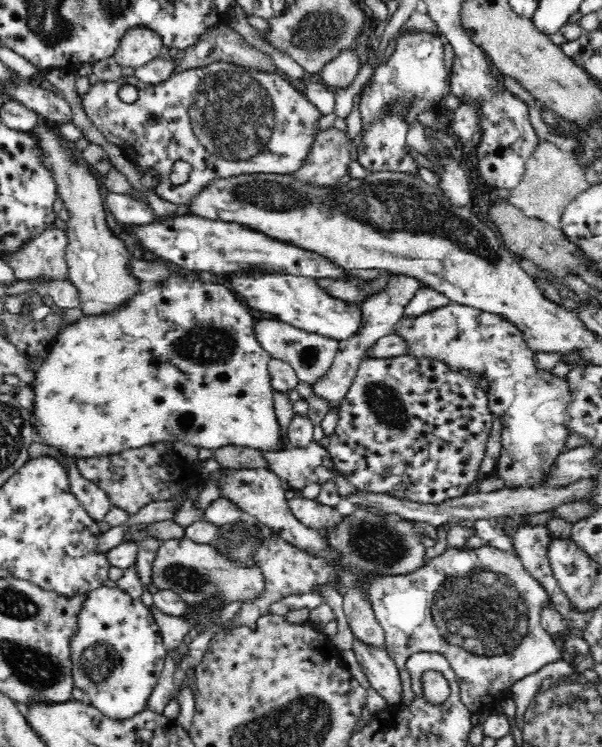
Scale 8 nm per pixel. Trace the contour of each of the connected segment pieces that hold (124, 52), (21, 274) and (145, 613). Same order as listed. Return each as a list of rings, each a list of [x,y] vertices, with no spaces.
[[[137,27],[126,32],[113,57],[121,67],[130,66],[136,69],[160,57],[160,50],[164,44],[165,41],[158,32]]]
[[[62,225],[51,228],[33,240],[16,262],[8,264],[16,279],[44,278],[69,280],[69,266],[66,260],[68,239]]]
[[[106,585],[89,590],[88,593],[89,599],[81,612],[80,631],[73,640],[77,687],[89,697],[90,704],[106,716],[114,720],[127,719],[144,710],[148,696],[161,677],[168,649],[150,607],[145,606],[141,599],[130,596],[118,587]]]

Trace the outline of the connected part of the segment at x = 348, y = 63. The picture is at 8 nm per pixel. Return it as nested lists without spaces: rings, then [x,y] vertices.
[[[356,54],[340,55],[319,75],[316,74],[316,78],[323,82],[329,89],[335,91],[352,84],[361,65]]]

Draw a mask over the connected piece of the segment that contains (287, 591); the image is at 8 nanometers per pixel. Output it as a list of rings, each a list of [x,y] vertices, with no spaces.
[[[274,533],[268,536],[268,542],[260,550],[260,555],[262,590],[245,606],[243,604],[235,617],[229,620],[233,621],[234,626],[254,626],[259,618],[270,614],[270,604],[274,604],[274,602],[278,602],[278,600],[282,600],[284,597],[290,595],[300,596],[301,594],[306,594],[306,592],[312,592],[317,585],[323,583],[332,583],[335,586],[332,571],[328,569],[326,561],[314,558],[312,555],[292,547],[292,545],[282,541]]]

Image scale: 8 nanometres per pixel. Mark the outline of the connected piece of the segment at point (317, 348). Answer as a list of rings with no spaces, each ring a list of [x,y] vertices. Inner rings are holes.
[[[260,318],[257,321],[257,337],[273,358],[281,358],[290,362],[292,369],[298,374],[301,382],[308,385],[323,376],[333,364],[339,351],[340,340],[320,334],[306,332],[295,326],[276,321],[274,319]]]

